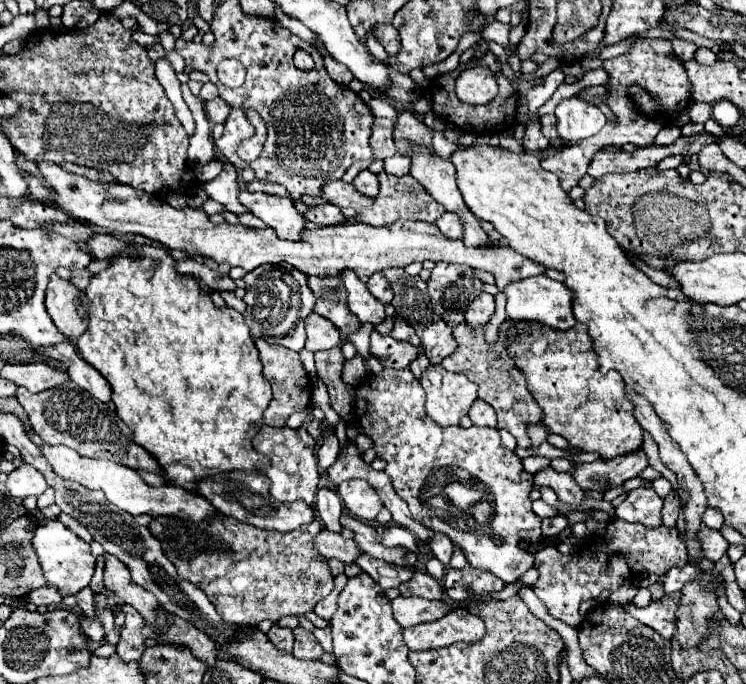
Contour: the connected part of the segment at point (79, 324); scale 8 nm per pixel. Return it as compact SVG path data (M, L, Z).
M58 275L50 277L48 289L46 289L46 311L52 317L58 331L68 341L76 341L88 327L74 307L74 301L78 297L80 297L80 291L74 285L60 279Z

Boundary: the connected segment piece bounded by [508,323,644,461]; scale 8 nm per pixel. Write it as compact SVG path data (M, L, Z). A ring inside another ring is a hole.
M576 323L568 331L556 331L548 329L544 325L514 325L516 333L508 339L508 353L516 361L516 367L524 371L528 379L528 387L532 389L532 395L536 397L536 403L544 411L544 425L550 433L562 435L572 447L586 451L586 453L598 453L602 461L610 461L620 455L634 453L642 447L644 429L634 419L634 403L626 395L626 383L620 375L600 375L598 373L598 355L592 345L592 337L588 335L586 325Z

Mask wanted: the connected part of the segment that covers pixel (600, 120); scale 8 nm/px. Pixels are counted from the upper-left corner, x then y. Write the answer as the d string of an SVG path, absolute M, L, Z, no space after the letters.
M578 97L562 99L556 107L558 131L566 143L576 143L586 137L596 135L604 125L606 117L594 105L580 101Z

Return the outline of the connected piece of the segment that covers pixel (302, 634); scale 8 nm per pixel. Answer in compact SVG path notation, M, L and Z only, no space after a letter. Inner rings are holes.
M296 627L296 629L292 629L292 633L294 633L294 639L296 639L296 643L294 643L294 657L296 659L320 659L320 655L324 651L316 643L314 635L308 629Z

